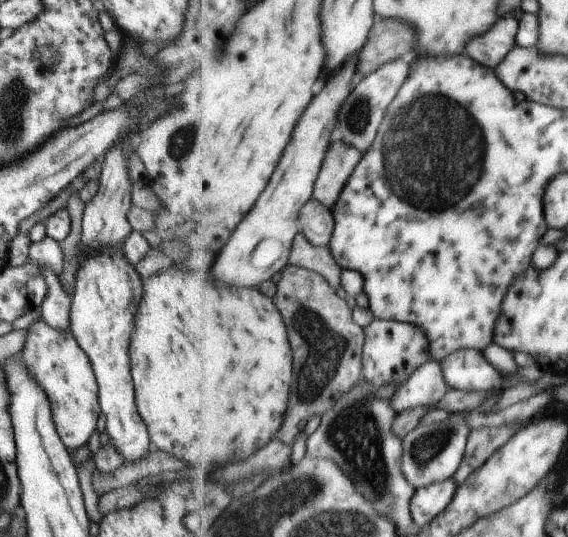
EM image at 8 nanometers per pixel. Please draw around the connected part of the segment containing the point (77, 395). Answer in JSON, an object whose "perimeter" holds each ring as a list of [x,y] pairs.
{"perimeter":[[[40,317],[26,328],[25,341],[18,355],[26,372],[47,398],[53,425],[67,451],[87,444],[100,413],[98,387],[90,361],[77,345],[70,330],[53,329]]]}

